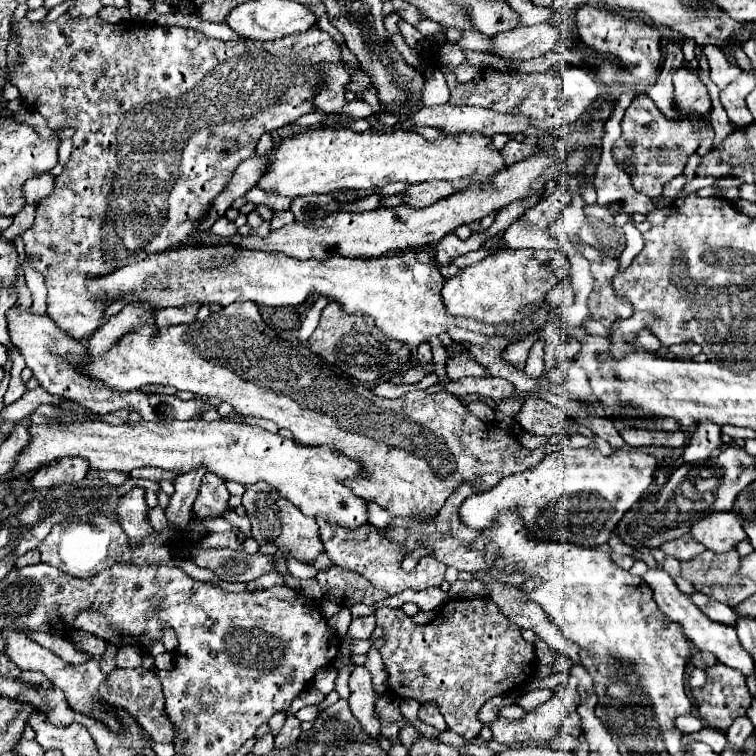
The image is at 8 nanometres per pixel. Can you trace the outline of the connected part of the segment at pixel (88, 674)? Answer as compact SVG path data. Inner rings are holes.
M2 631L4 639L6 639L6 655L22 669L22 671L42 671L48 681L54 685L54 687L60 687L64 689L64 695L70 703L72 709L76 711L82 711L82 713L88 713L90 717L96 717L100 721L104 721L112 731L118 731L120 729L120 723L118 719L108 711L104 709L104 705L100 703L100 693L98 693L98 685L106 679L106 675L102 675L100 667L98 667L98 661L92 659L92 661L86 661L82 665L70 665L70 663L64 663L60 657L56 657L52 651L44 649L42 645L38 645L36 641L32 641L30 637L26 637L24 633L14 633L14 631Z

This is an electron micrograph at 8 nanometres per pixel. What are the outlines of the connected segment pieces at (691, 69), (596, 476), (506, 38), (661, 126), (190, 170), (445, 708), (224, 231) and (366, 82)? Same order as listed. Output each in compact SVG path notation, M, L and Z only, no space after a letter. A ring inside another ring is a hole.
M698 57L686 61L674 75L674 97L676 107L688 115L688 113L702 113L708 115L712 111L712 99L708 95L706 85L698 77L700 61Z
M562 449L518 475L504 477L496 487L470 495L460 507L464 525L480 531L496 525L496 515L516 507L526 521L528 533L542 541L566 541L580 547L598 547L608 541L618 521L650 487L656 459L642 451L614 451L604 457L598 449Z
M540 23L494 35L490 41L494 55L524 61L548 53L558 41L558 29L550 23Z
M636 95L630 107L624 111L624 119L620 121L622 135L612 147L612 155L616 163L624 161L628 157L632 161L634 171L630 173L632 185L638 193L646 197L658 197L664 189L664 185L682 175L686 159L696 153L698 149L698 135L694 133L688 119L680 123L668 123L668 119L656 109L654 101L648 95Z
M62 15L62 17L58 17L56 21L50 21L50 23L42 23L42 21L30 23L24 17L18 23L12 23L10 39L12 37L16 37L16 41L18 41L18 47L16 47L18 59L14 61L16 69L10 77L10 83L14 83L14 75L16 75L16 87L20 89L20 97L24 99L24 103L30 109L38 111L48 121L48 127L50 125L52 127L72 127L76 131L72 135L70 161L64 165L64 171L56 177L54 191L38 203L34 225L28 229L28 233L22 235L22 239L24 239L26 253L32 259L34 269L38 269L46 279L48 315L56 321L56 325L64 333L72 335L78 341L98 329L98 325L102 321L102 313L110 305L108 301L92 299L88 295L86 279L108 275L122 265L128 265L132 261L140 261L140 259L144 259L146 255L152 255L152 253L162 253L162 251L174 249L178 243L186 241L188 235L194 231L196 223L202 219L202 215L210 207L212 199L218 193L224 191L224 187L232 179L234 169L254 153L260 135L270 133L278 127L290 125L298 117L314 111L312 97L318 93L316 87L324 79L318 65L322 61L326 61L326 63L338 63L340 61L342 63L338 43L318 27L312 27L304 33L288 35L288 37L278 39L278 41L262 41L260 43L260 41L252 41L252 39L222 41L222 39L206 37L204 33L194 31L194 29L170 27L170 25L144 25L144 23L138 23L138 21L120 21L120 23L110 25L110 23L102 21L100 17L68 17L68 15ZM228 145L240 145L240 149L236 153L224 153L224 149L228 149Z
M490 597L448 599L442 605L438 617L428 625L412 623L412 619L402 609L381 607L374 614L376 622L384 629L384 645L380 647L380 655L388 671L392 693L402 699L416 699L418 703L436 703L448 727L468 741L478 737L482 729L478 711L488 699L516 691L522 685L528 685L532 679L536 667L534 645L520 635L520 627L508 621L508 617L500 613Z
M222 216L214 223L214 225L210 228L210 231L221 237L230 237L237 233L237 227L233 221Z
M350 71L350 73L352 73L352 83L348 85L348 89L350 89L352 93L360 93L360 91L364 91L366 87L370 87L370 79L368 79L368 75L366 75L364 71L360 71L360 73Z

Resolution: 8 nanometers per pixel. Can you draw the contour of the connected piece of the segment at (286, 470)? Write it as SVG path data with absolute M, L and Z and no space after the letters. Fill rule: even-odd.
M72 421L72 423L48 423L32 425L32 441L24 455L16 459L12 473L6 481L20 475L48 467L62 457L82 457L90 469L122 471L130 473L138 467L160 467L166 471L178 469L188 473L198 467L206 467L220 479L250 485L266 481L280 491L290 503L294 503L308 517L328 517L346 529L358 529L368 523L368 505L364 499L352 495L352 489L344 485L346 479L362 475L356 461L336 453L332 445L306 447L292 439L284 439L278 433L268 433L260 427L230 423L230 421L172 421L172 423L120 423L110 425L104 421Z

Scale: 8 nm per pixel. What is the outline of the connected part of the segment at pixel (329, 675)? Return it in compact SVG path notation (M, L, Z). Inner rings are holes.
M328 665L326 669L320 669L320 673L316 673L314 685L316 685L324 695L328 695L328 693L334 689L336 677L338 677L338 671L336 671L332 665Z

